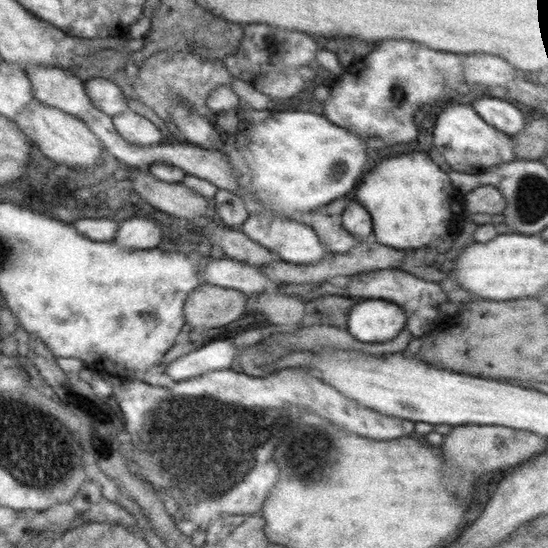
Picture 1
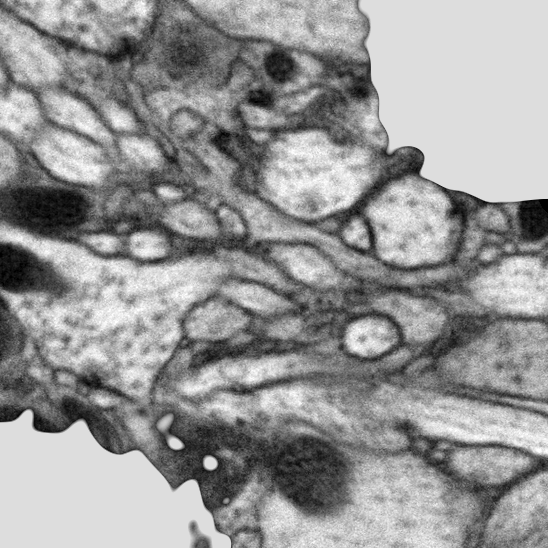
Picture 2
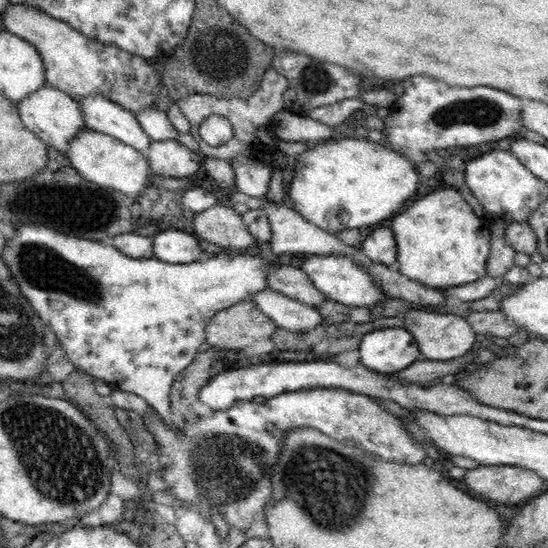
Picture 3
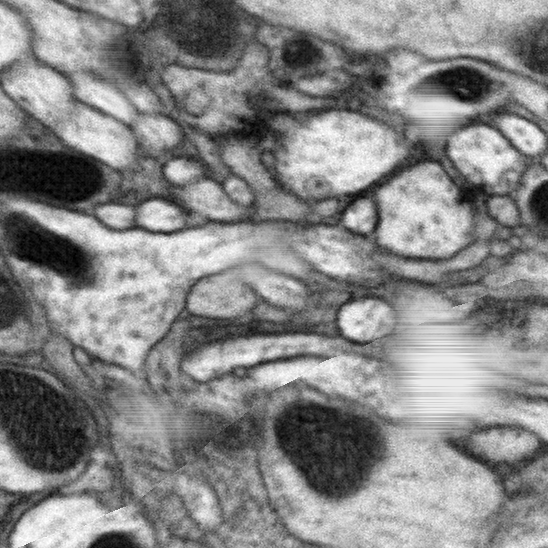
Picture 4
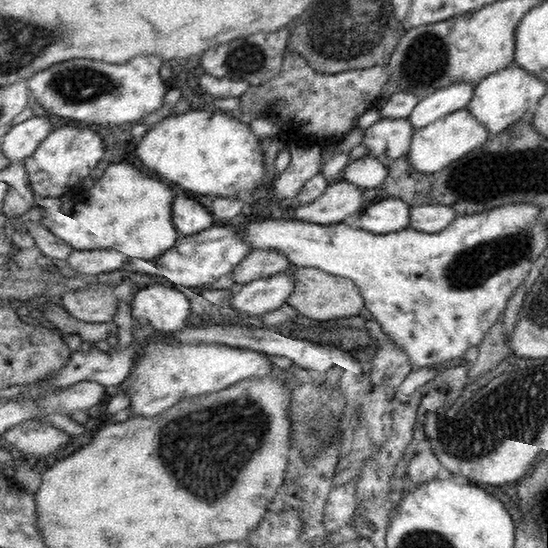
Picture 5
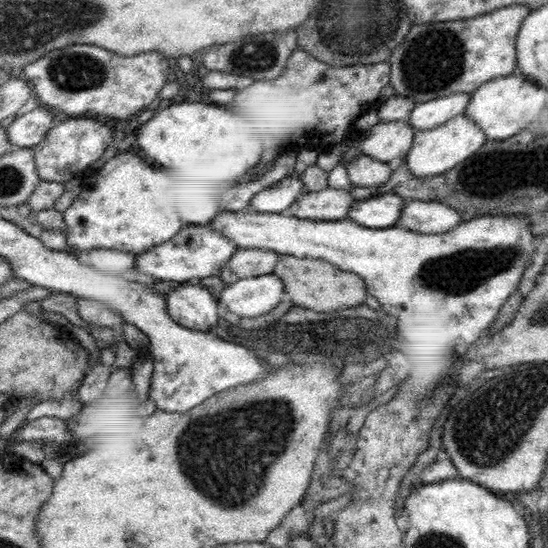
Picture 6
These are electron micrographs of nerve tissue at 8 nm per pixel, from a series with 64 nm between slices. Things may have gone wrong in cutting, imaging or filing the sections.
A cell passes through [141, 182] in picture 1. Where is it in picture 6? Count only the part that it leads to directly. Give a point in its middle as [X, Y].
[331, 204]

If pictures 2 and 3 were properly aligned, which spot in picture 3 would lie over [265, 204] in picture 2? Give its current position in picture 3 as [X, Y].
[291, 214]

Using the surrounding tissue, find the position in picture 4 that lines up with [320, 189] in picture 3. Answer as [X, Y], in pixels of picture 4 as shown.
[301, 160]

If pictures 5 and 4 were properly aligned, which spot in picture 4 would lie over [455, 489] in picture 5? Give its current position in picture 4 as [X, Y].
[70, 500]

